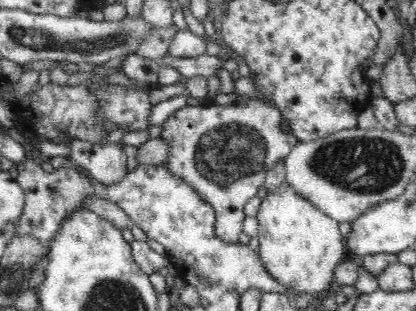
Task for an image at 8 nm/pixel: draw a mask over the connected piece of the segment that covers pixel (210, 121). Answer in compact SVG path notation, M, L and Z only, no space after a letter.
M258 98L245 106L190 102L172 114L158 134L171 145L169 168L182 176L209 202L217 214L217 237L238 242L243 231L244 207L256 196L269 166L286 157L298 138L280 127L282 112Z

